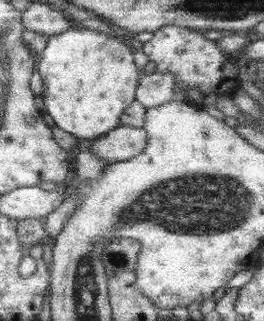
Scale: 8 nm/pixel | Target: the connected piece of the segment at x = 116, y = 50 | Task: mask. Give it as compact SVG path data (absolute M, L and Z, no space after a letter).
M80 26L69 29L66 33L51 36L44 57L38 59L39 73L43 83L46 83L42 92L46 99L42 98L46 101L44 107L45 111L50 113L46 114L51 121L56 119L55 124L60 125L68 133L73 133L74 137L90 141L95 141L122 126L123 115L131 107L131 103L137 100L139 85L143 78L143 72L138 69L134 57L137 47L136 43L125 42L116 35L110 36Z

